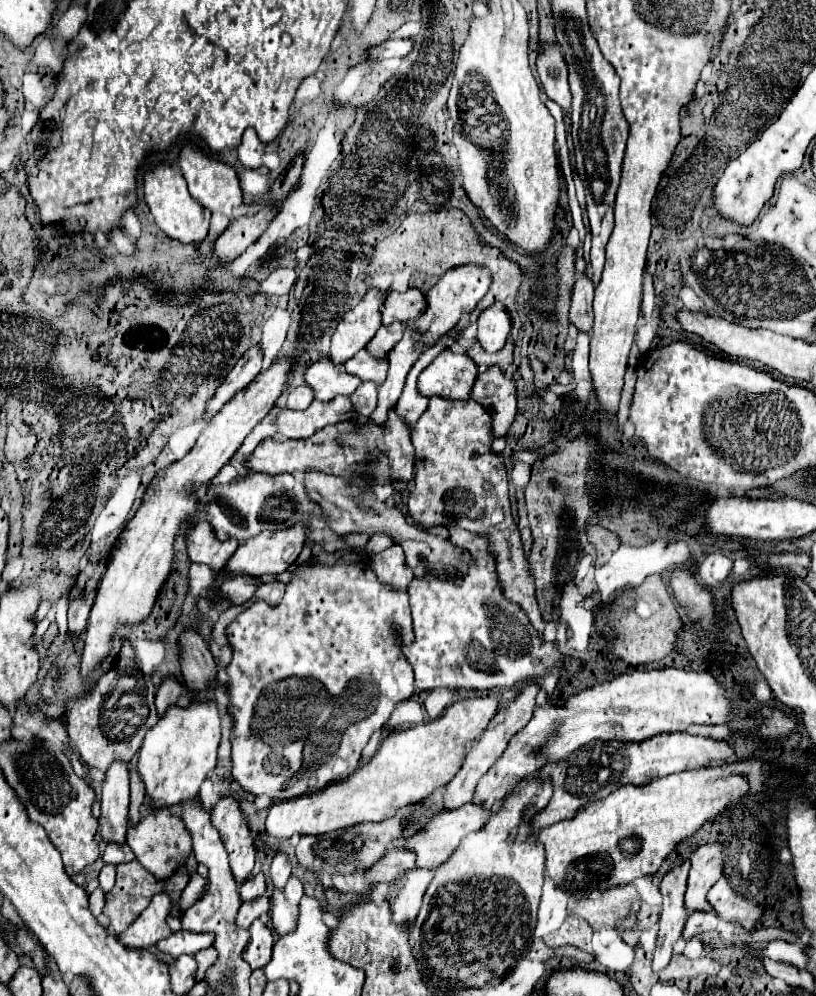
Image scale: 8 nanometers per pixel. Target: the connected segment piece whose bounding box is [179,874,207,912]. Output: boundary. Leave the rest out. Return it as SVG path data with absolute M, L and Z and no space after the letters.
M195 874L195 876L189 880L187 888L181 892L181 898L179 898L179 908L181 908L181 912L185 912L189 906L193 906L193 904L203 896L205 886L207 886L207 880L201 878L199 874Z

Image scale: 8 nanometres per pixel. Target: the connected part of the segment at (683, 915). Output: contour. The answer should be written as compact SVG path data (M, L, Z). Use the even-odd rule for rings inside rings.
M685 860L683 864L667 872L661 880L663 906L661 906L661 918L659 918L659 938L657 938L657 948L653 956L655 972L663 970L671 962L673 944L683 934L685 920L689 916L685 908L685 884L687 884L689 868L691 868L691 862Z

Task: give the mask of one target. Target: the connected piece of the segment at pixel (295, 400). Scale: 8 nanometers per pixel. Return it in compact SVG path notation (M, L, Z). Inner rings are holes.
M301 384L301 386L297 386L295 390L289 392L285 406L293 408L293 410L305 410L313 402L313 398L315 398L313 388L307 386L307 384Z

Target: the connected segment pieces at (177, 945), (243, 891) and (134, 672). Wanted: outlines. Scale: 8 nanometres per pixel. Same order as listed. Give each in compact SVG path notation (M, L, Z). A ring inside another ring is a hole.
M175 932L169 938L157 942L157 948L171 958L179 958L181 954L195 956L199 950L213 946L213 934L195 934L195 932Z
M257 874L253 878L249 878L241 888L239 888L239 894L241 894L241 900L253 900L253 898L259 898L267 884L265 884L265 878L261 878L263 874Z
M113 668L87 698L67 704L67 732L83 762L103 772L117 760L129 762L139 752L147 730L159 720L153 698L155 686L139 668Z

